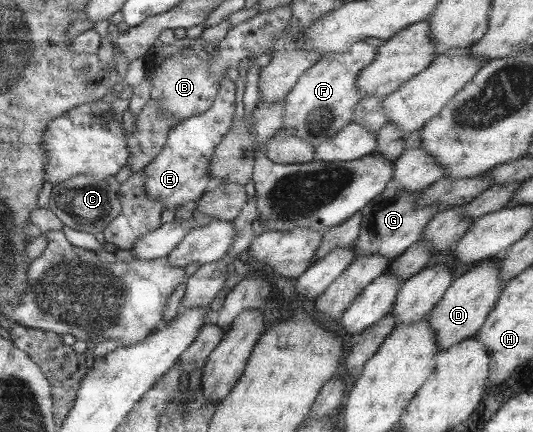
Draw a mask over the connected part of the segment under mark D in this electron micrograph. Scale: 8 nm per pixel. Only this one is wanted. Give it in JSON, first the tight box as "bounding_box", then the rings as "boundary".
{"bounding_box":[427,260,506,353],"boundary":[[[493,260],[486,267],[479,264],[450,284],[437,307],[427,316],[434,333],[437,334],[438,353],[446,352],[446,349],[460,344],[466,337],[477,335],[489,319],[490,312],[497,307],[497,301],[501,299],[505,285],[506,282],[502,281],[501,277],[501,266]]]}

